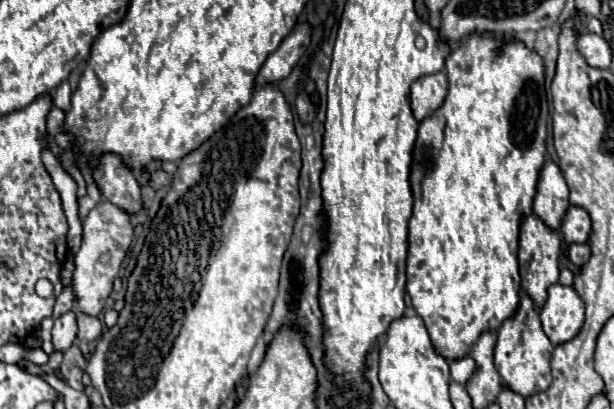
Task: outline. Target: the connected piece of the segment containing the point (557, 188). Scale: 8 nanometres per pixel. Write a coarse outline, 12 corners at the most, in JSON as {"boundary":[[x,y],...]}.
{"boundary":[[550,158],[540,168],[534,214],[558,228],[568,186]]}

